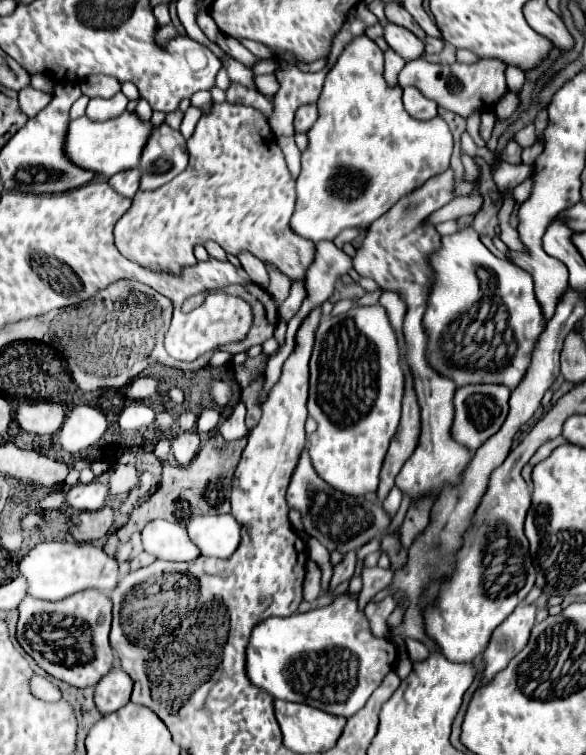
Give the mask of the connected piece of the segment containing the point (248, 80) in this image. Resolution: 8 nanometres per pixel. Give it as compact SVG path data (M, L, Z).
M227 56L227 60L225 60L225 64L227 64L225 70L229 72L231 82L237 82L237 84L243 84L243 86L249 86L249 88L255 88L253 72L251 72L247 66L243 66L243 64L235 62L235 60L231 60L229 56Z

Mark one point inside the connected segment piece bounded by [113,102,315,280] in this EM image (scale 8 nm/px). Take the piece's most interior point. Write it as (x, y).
(236, 189)

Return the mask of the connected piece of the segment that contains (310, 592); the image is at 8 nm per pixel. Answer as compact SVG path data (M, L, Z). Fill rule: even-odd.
M305 568L305 586L303 596L307 602L313 602L321 592L321 570L319 568Z

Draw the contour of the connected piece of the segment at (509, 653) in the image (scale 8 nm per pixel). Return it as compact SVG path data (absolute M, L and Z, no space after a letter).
M519 604L491 634L491 642L483 652L485 676L481 684L487 684L499 670L503 670L503 666L507 666L507 662L529 642L531 628L535 624L535 608L535 604Z

